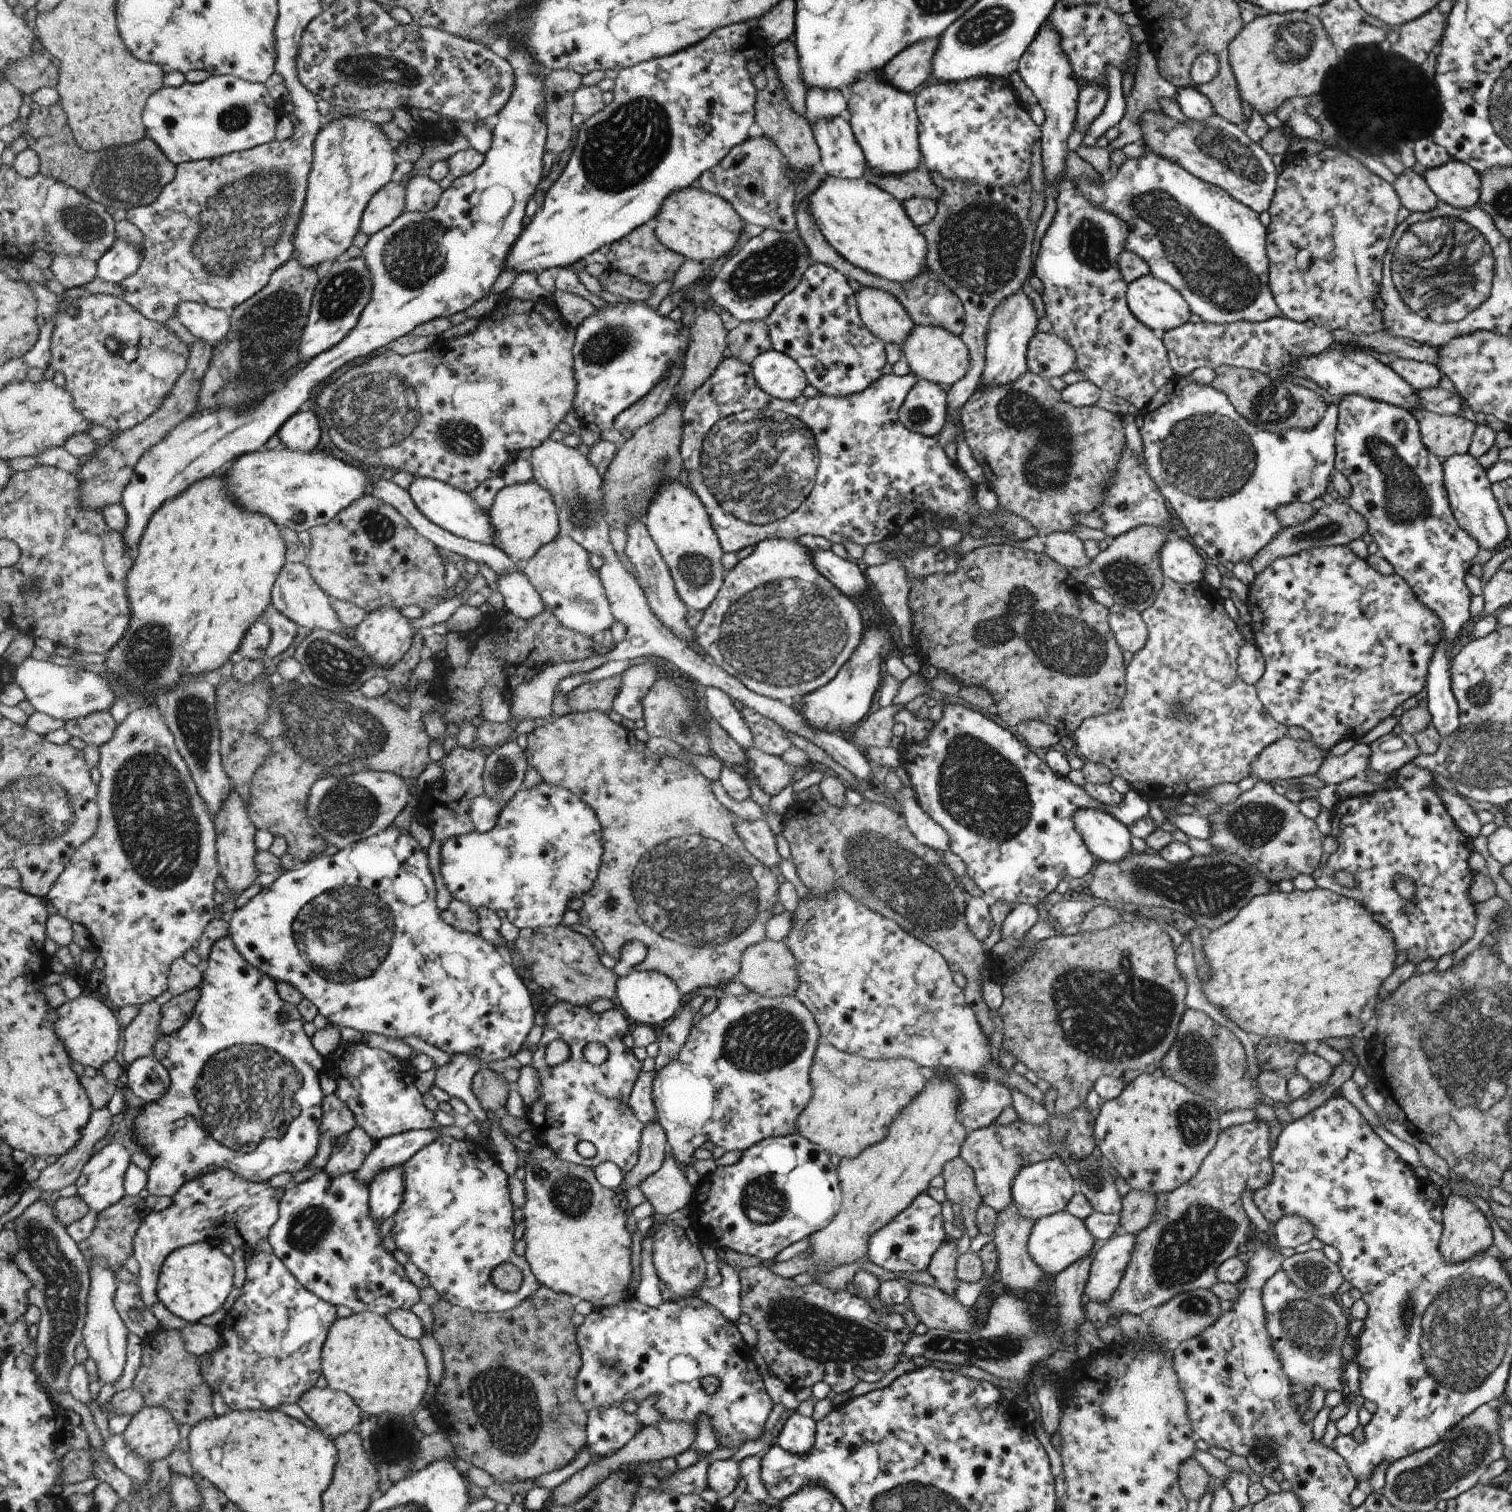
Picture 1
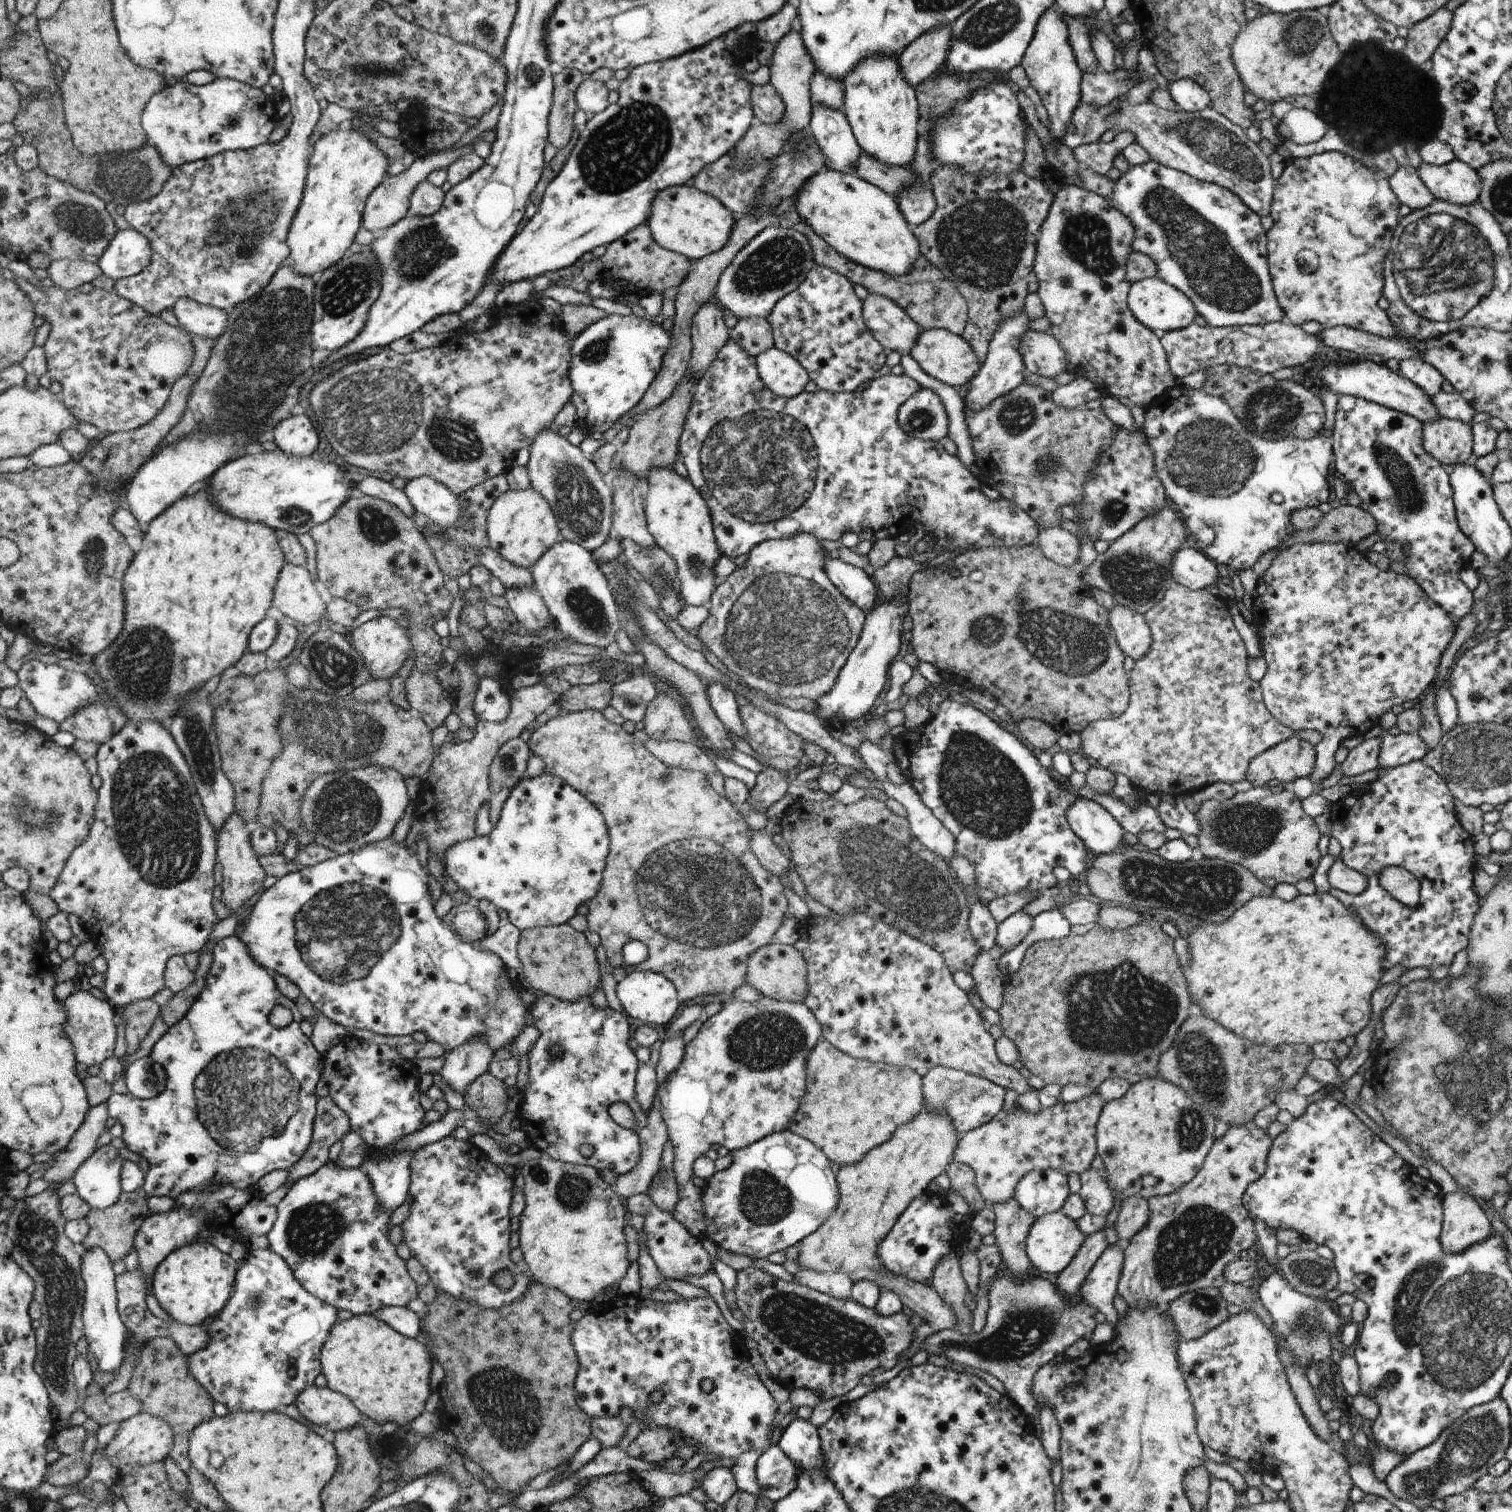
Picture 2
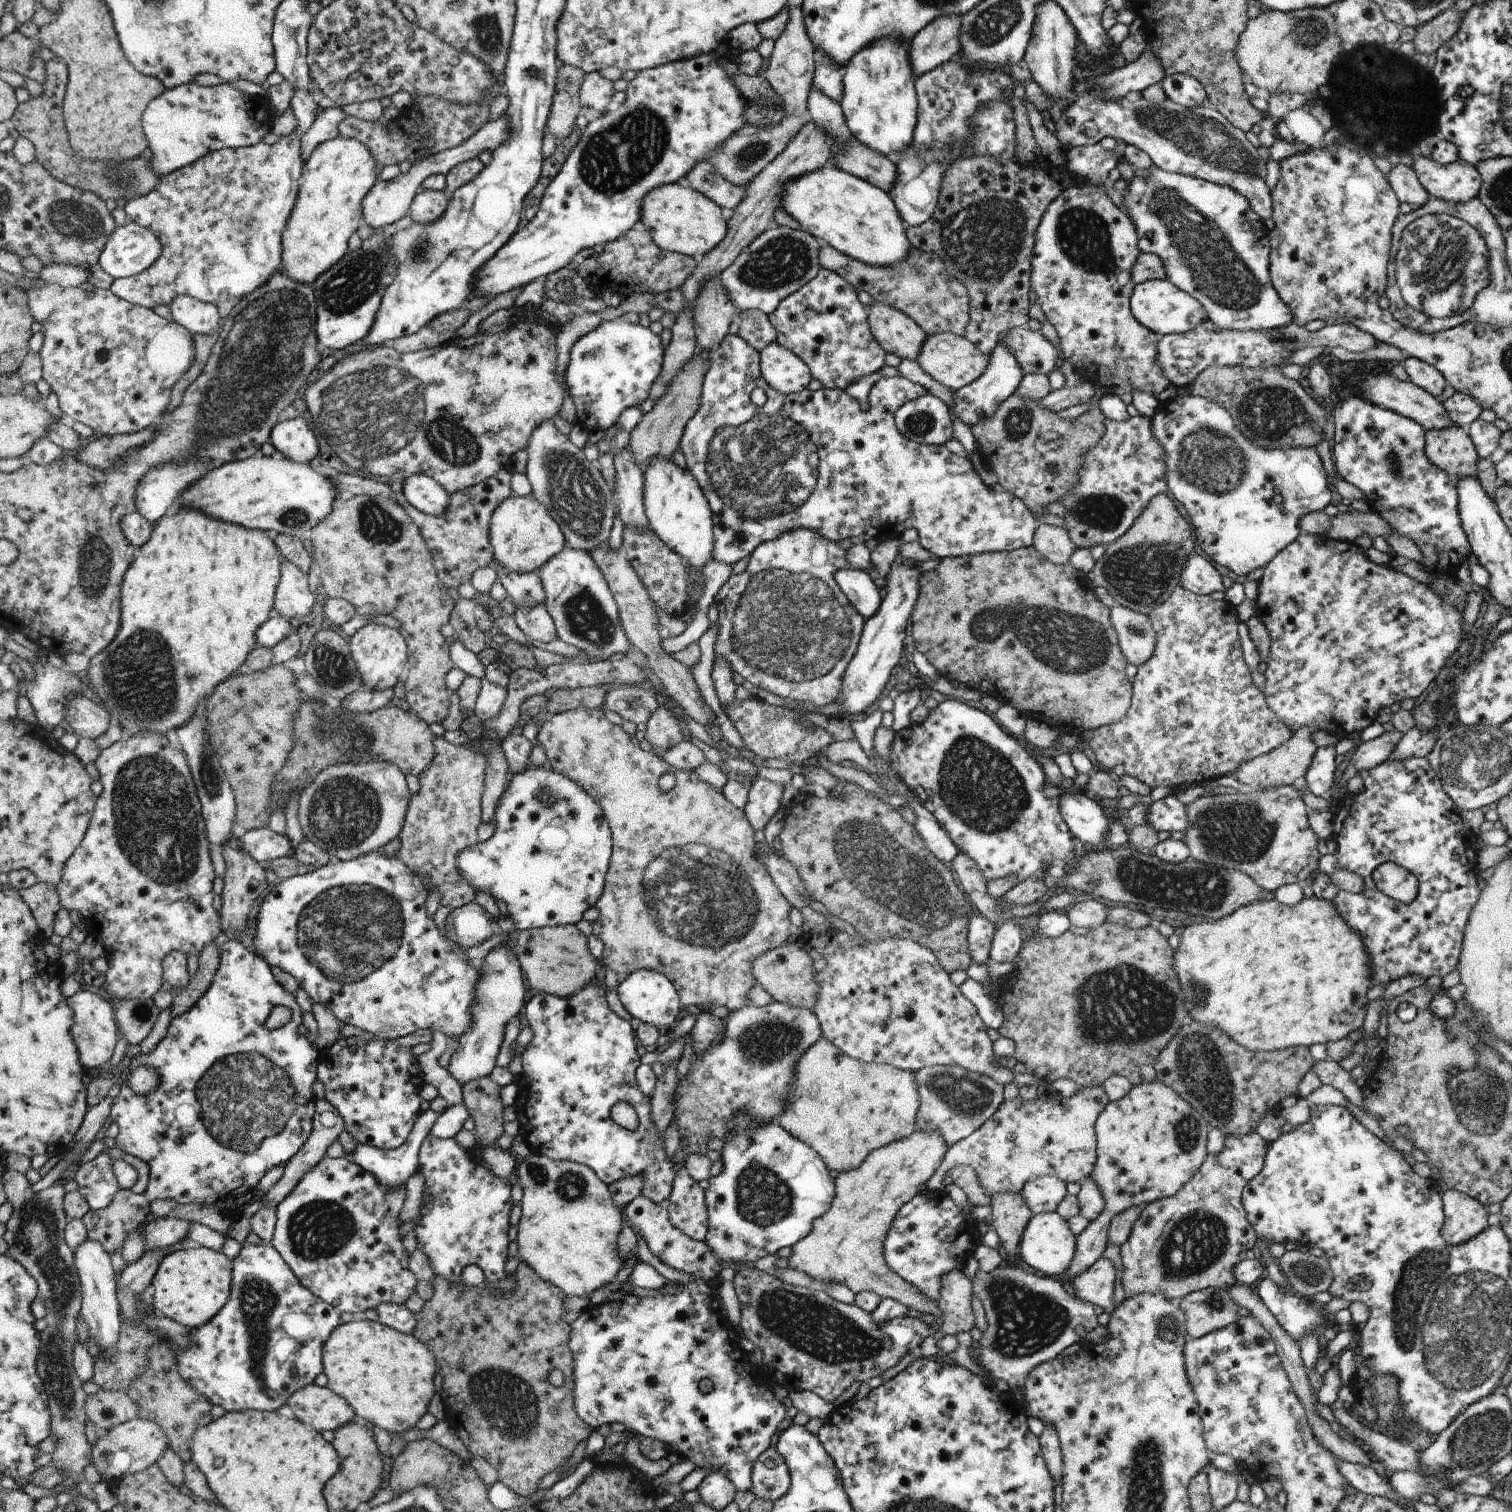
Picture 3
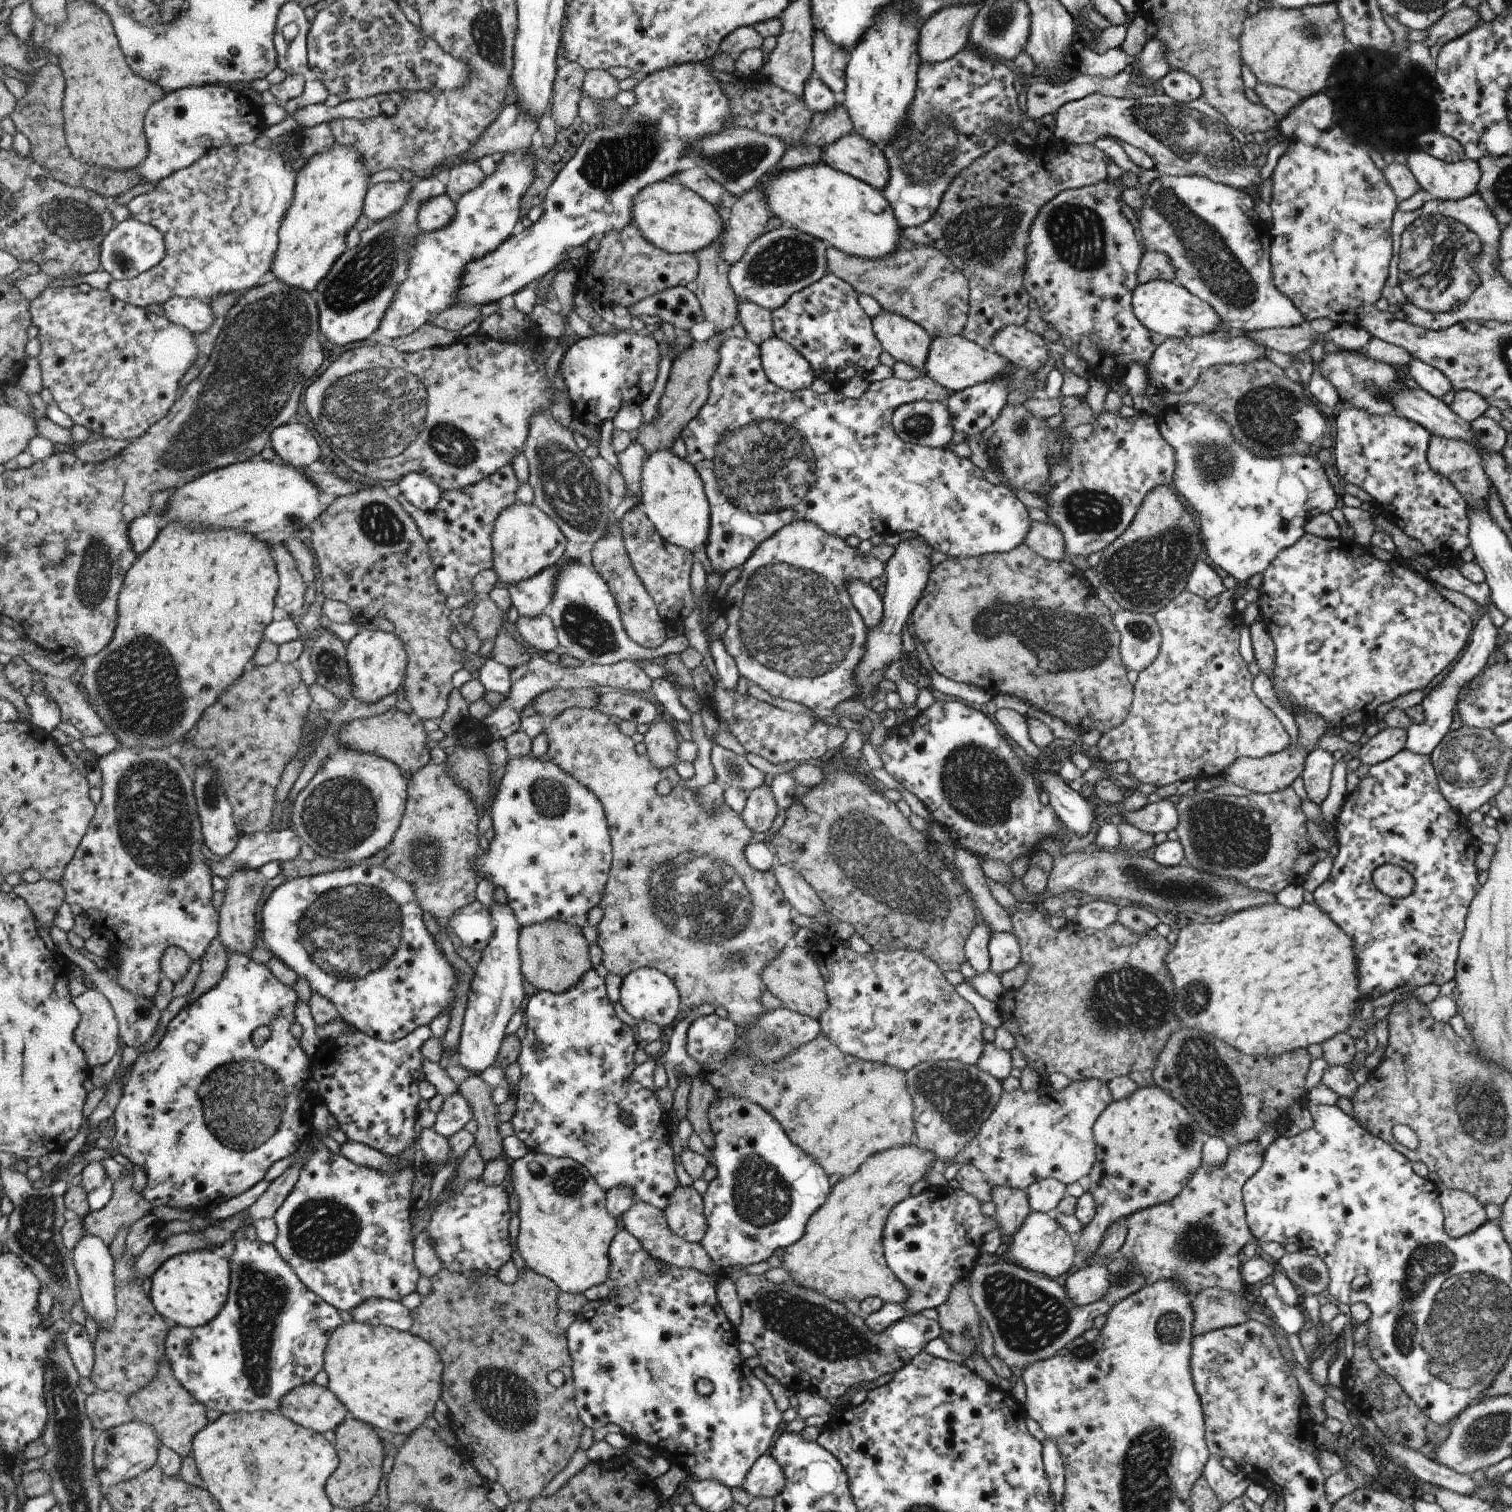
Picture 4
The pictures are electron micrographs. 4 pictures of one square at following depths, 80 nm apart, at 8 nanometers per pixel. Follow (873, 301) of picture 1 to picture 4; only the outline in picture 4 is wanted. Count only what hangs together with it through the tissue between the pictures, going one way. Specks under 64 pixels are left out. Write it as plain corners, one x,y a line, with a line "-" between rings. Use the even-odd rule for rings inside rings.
883,310
874,317
874,333
894,360
906,362
924,374
933,339
908,317

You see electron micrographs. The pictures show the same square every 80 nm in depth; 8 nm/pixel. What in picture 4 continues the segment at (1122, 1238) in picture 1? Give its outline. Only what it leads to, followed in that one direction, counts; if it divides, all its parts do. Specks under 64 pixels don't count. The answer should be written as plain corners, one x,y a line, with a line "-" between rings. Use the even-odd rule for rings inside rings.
1098,1262
1084,1266
1072,1275
1067,1274
1061,1279
1066,1295
1077,1306
1084,1307
1097,1302
1110,1288
1110,1272
1107,1262

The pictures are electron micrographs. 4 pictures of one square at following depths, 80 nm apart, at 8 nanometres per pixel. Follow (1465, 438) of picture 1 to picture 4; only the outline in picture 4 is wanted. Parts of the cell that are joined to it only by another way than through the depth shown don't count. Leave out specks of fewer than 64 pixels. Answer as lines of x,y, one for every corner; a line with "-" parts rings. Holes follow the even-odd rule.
1435,433
1430,434
1429,446
1427,449
1427,460
1430,468
1442,476
1446,476
1452,485
1460,492
1467,506
1482,506
1487,508
1488,499
1490,498
1491,483
1484,472
1484,460
1479,454
1476,445
1456,440
1456,438
1444,438
1437,436

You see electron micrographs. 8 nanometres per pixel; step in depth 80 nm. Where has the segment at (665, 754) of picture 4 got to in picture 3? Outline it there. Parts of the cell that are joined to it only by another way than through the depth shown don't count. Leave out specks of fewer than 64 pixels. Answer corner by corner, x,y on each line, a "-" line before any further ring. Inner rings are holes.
661,700
659,707
646,723
645,739
652,745
652,752
662,758
662,754
682,740
683,726
680,720
668,710

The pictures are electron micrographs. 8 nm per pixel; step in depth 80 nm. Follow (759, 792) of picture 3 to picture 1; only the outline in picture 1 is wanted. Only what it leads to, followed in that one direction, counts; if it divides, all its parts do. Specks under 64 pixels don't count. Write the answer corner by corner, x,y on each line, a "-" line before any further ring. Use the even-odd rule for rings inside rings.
756,747
745,750
749,760
754,761
754,774
759,787
768,795
776,796
783,787
797,779
800,768
784,763
778,755
769,755

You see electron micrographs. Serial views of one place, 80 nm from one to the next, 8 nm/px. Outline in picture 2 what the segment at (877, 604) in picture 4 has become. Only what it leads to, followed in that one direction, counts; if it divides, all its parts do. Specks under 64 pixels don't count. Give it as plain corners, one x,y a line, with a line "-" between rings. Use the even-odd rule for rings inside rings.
836,555
826,560
825,571
829,579
858,608
868,614
876,606
880,592
869,572
844,563

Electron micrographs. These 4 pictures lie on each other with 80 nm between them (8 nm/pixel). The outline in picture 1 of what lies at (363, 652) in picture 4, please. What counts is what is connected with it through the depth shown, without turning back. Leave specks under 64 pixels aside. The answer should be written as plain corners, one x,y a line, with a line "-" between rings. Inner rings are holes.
380,607
377,611
368,612
365,619
351,632
350,638
365,653
373,659
375,664
383,670
392,668
402,656
410,650
416,630
410,625
409,619
400,614
399,609

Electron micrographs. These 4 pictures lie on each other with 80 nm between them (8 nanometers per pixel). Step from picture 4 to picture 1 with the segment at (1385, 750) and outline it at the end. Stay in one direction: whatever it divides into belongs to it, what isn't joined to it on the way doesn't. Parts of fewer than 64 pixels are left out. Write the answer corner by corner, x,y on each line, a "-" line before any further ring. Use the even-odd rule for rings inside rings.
1356,744
1344,755
1324,758
1316,776
1327,784
1339,784
1348,778
1362,776
1369,766
1370,744

